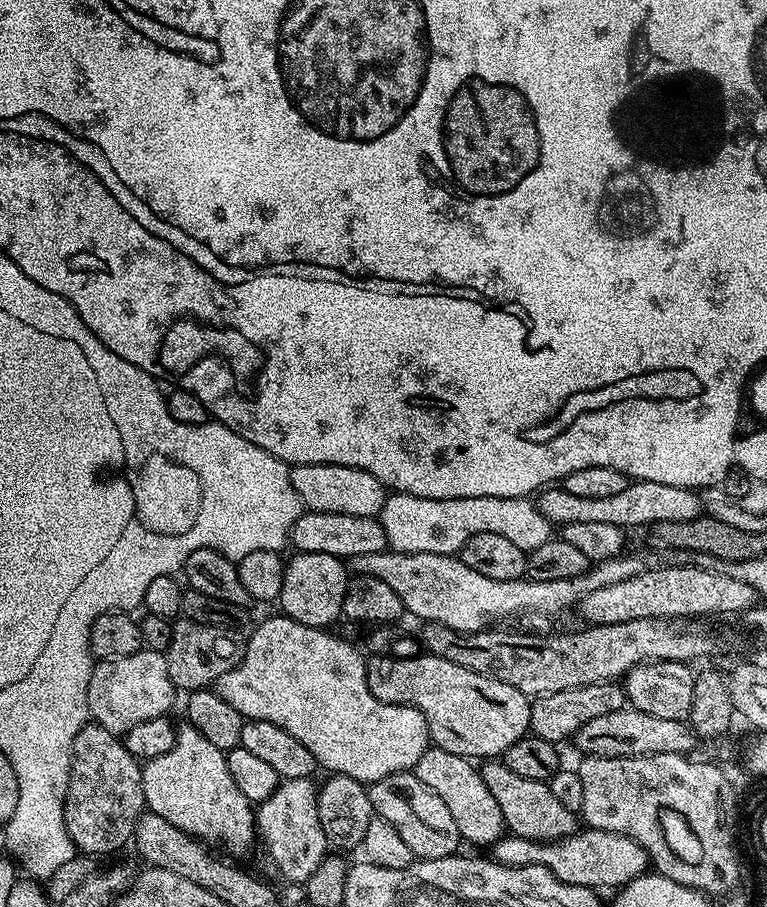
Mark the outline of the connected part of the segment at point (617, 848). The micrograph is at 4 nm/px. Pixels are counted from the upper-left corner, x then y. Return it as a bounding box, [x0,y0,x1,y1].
[490,827,650,890]

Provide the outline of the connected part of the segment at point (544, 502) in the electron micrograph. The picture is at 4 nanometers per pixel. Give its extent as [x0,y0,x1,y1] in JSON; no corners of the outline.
[539,480,704,530]

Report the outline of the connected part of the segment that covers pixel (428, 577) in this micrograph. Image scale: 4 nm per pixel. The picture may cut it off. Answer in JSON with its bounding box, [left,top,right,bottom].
[350,550,642,634]

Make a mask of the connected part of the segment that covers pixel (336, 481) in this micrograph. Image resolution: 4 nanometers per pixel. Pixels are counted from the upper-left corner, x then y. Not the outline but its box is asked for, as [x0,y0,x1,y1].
[291,464,389,517]

